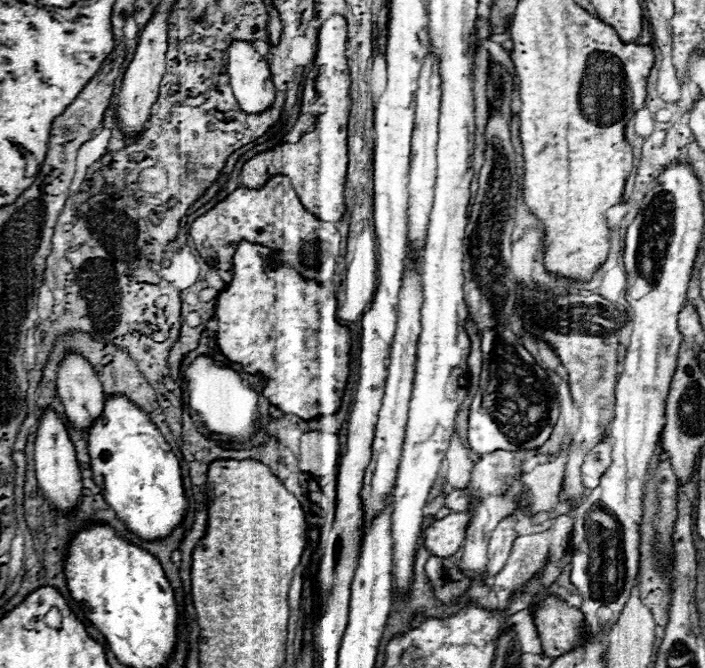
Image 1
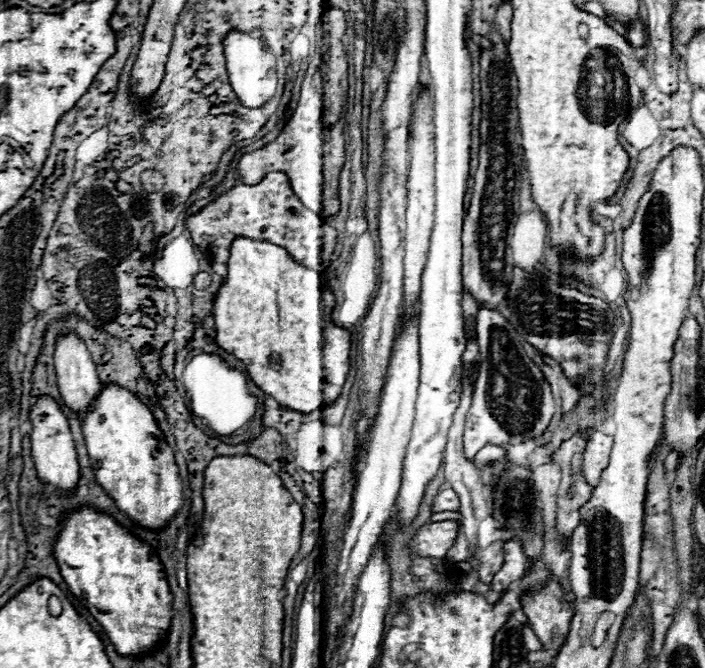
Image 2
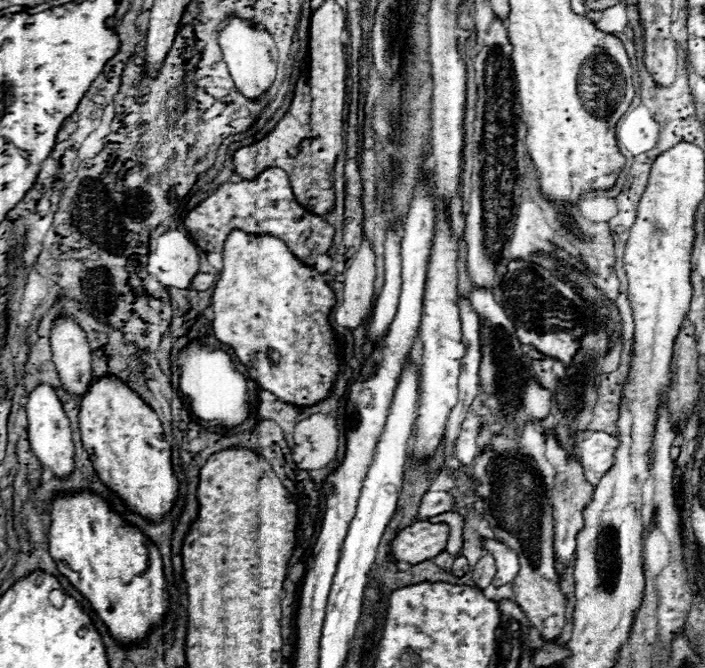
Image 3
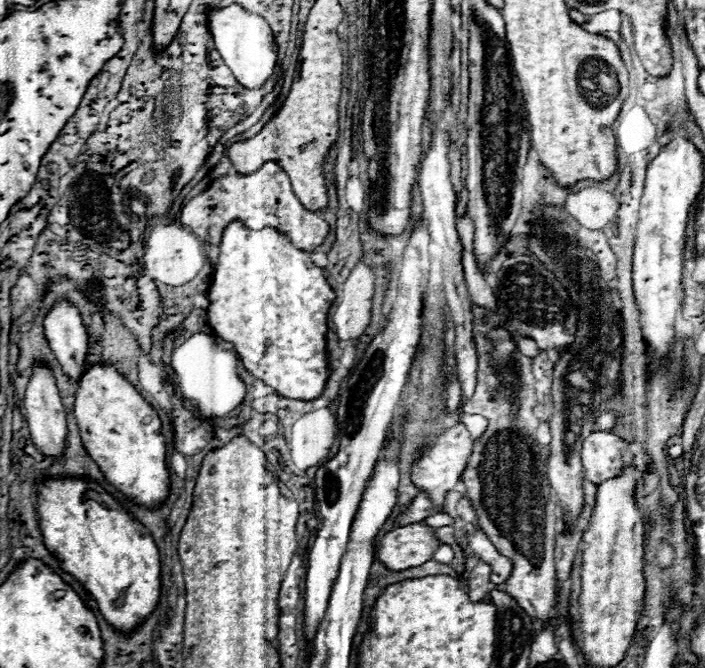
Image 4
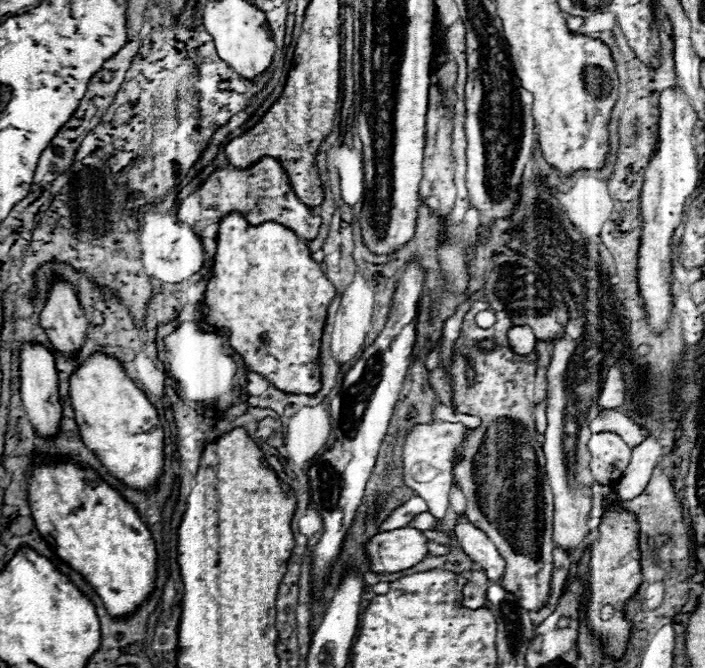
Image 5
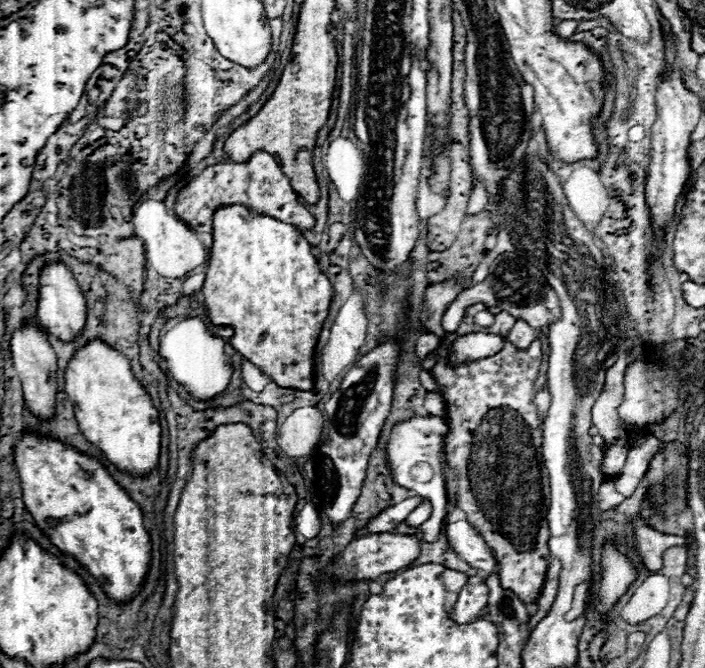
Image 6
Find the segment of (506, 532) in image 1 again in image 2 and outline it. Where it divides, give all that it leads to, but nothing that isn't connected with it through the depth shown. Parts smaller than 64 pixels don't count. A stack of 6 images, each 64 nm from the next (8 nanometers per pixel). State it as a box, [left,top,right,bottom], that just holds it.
[478,540,506,584]

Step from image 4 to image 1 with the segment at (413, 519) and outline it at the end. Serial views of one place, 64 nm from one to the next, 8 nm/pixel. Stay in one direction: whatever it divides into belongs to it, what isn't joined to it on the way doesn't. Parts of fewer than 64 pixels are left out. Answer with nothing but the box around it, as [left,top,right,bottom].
[444,490,468,512]

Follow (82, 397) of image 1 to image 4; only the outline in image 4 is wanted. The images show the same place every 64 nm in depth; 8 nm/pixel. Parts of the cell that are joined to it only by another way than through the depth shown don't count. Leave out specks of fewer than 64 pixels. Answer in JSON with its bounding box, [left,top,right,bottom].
[44,300,88,382]

